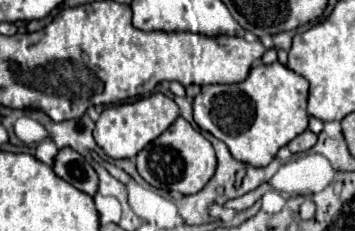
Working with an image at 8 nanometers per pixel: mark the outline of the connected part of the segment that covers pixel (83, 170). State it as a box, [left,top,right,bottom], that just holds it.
[54,148,98,196]

